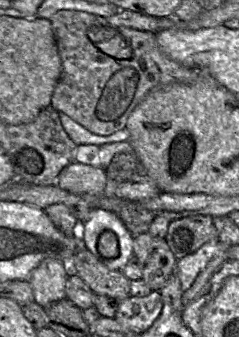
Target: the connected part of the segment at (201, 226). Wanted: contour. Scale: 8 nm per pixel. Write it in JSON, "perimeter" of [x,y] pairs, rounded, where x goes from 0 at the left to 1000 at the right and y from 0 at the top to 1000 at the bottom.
{"perimeter":[[[812,638],[720,653],[690,712],[749,772],[816,748],[849,724],[912,709],[895,641]]]}

